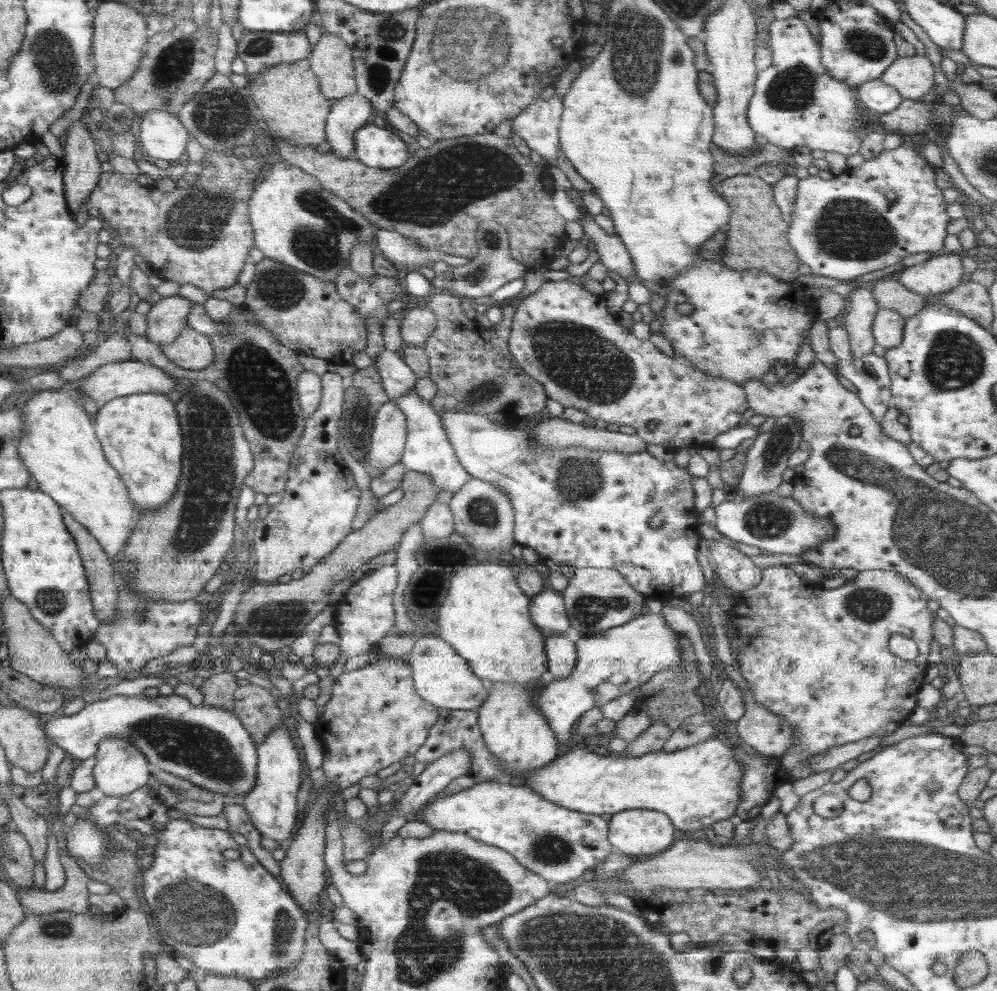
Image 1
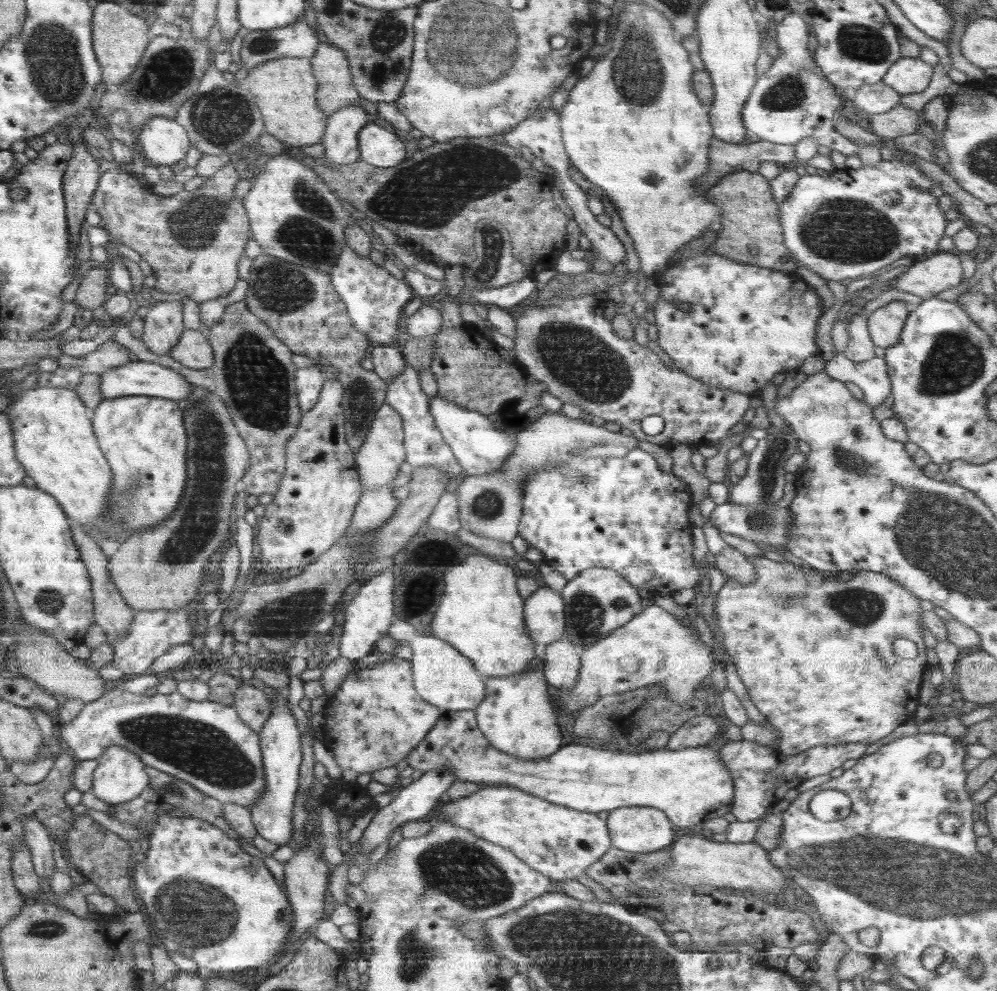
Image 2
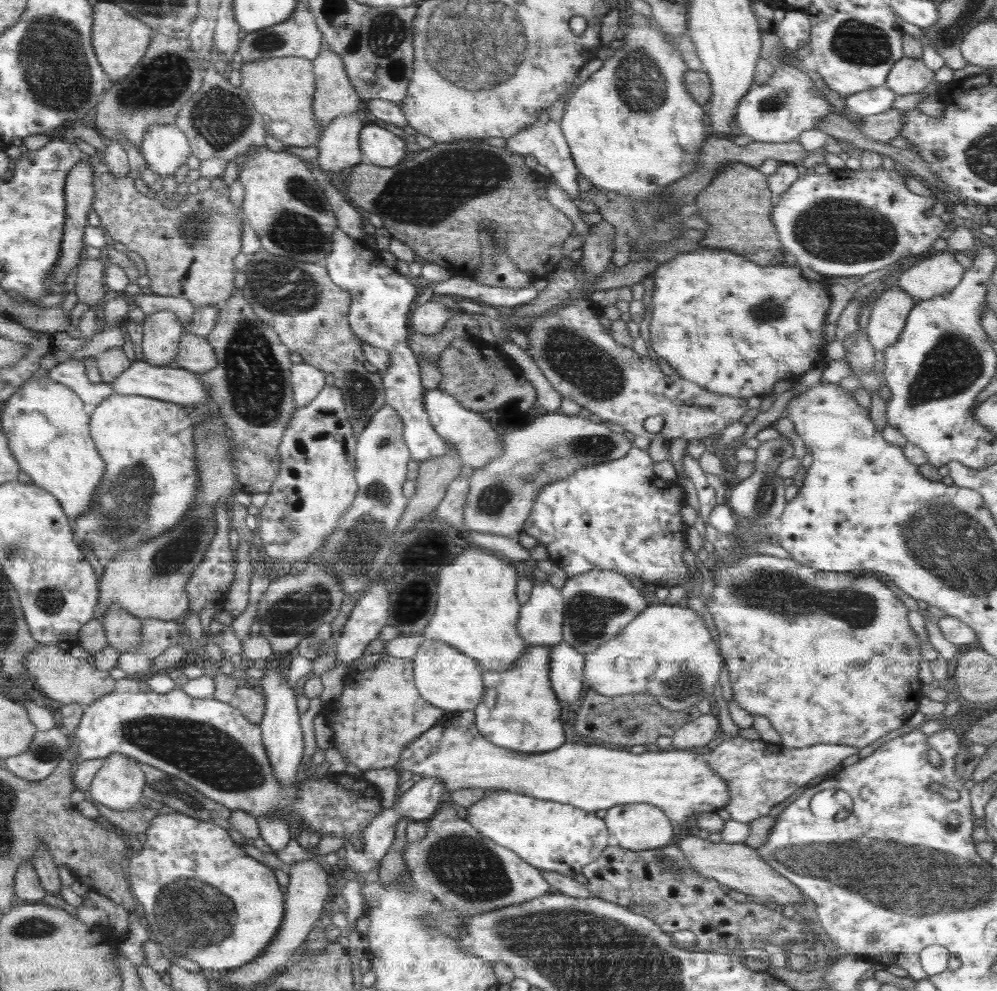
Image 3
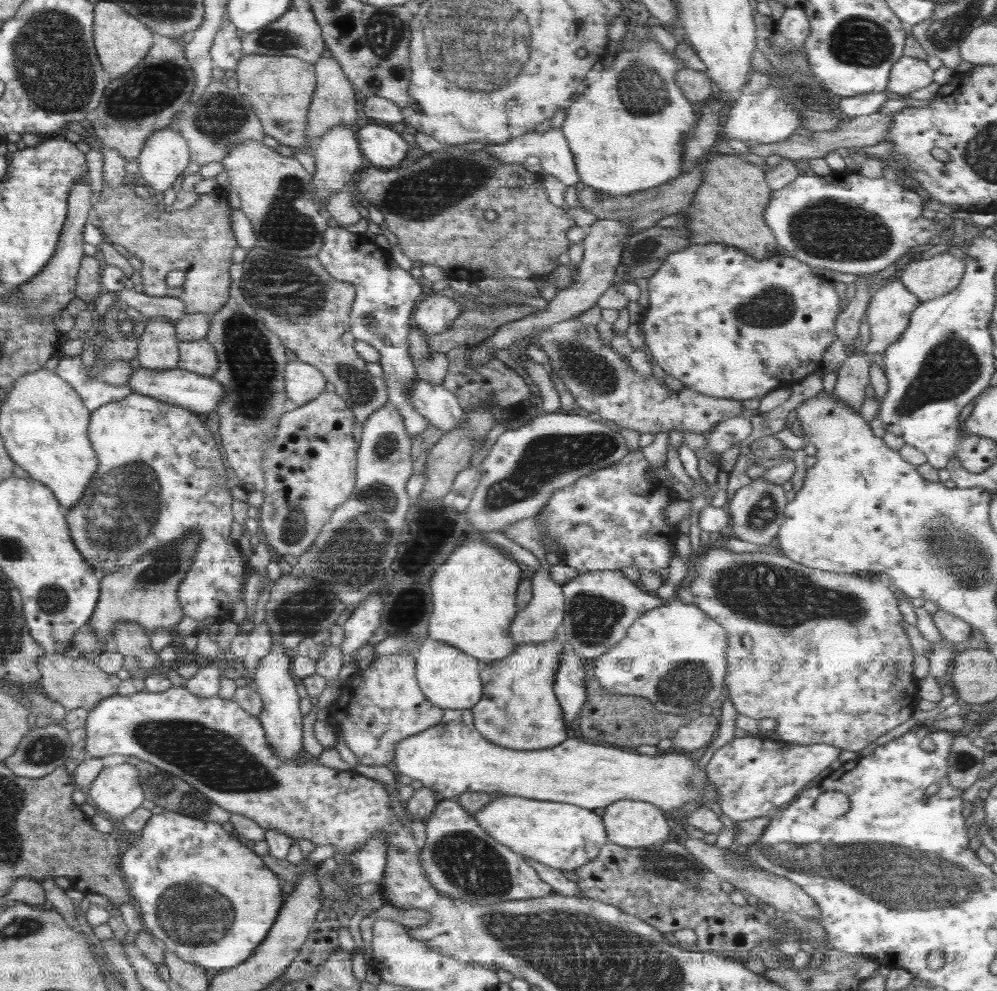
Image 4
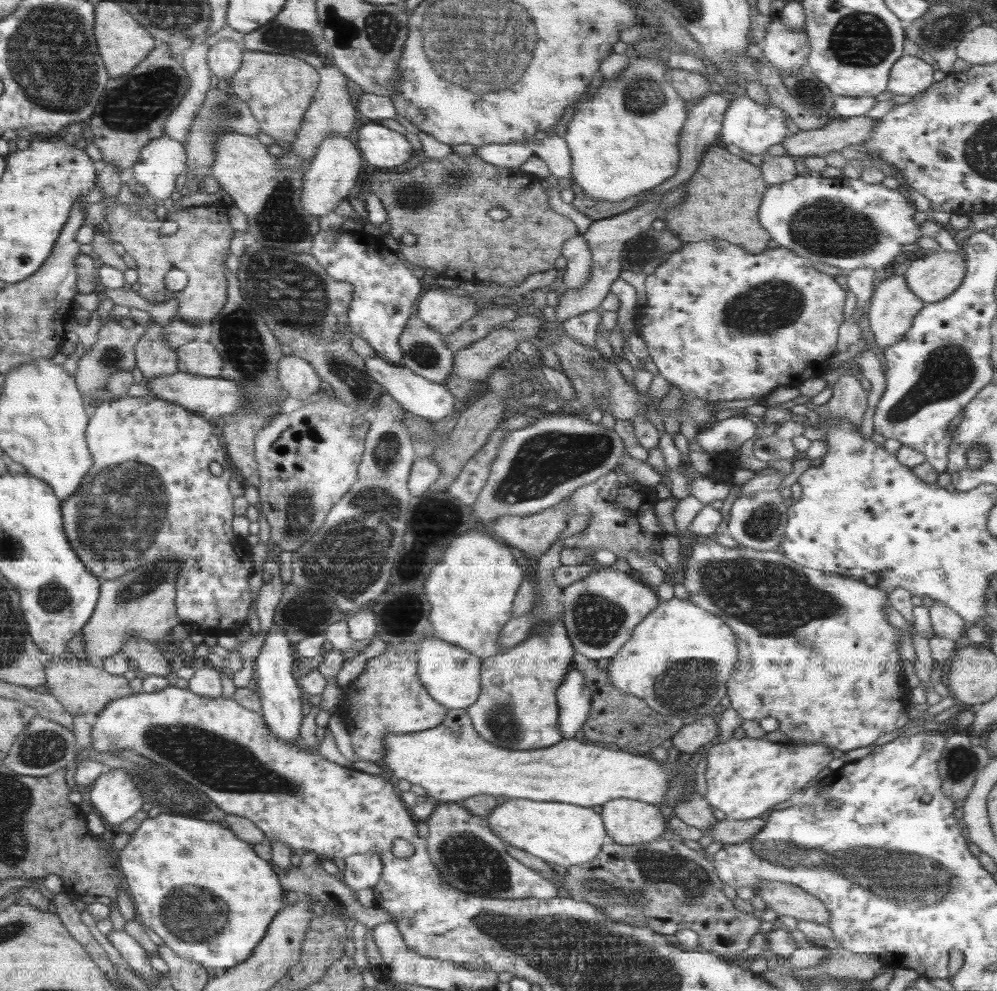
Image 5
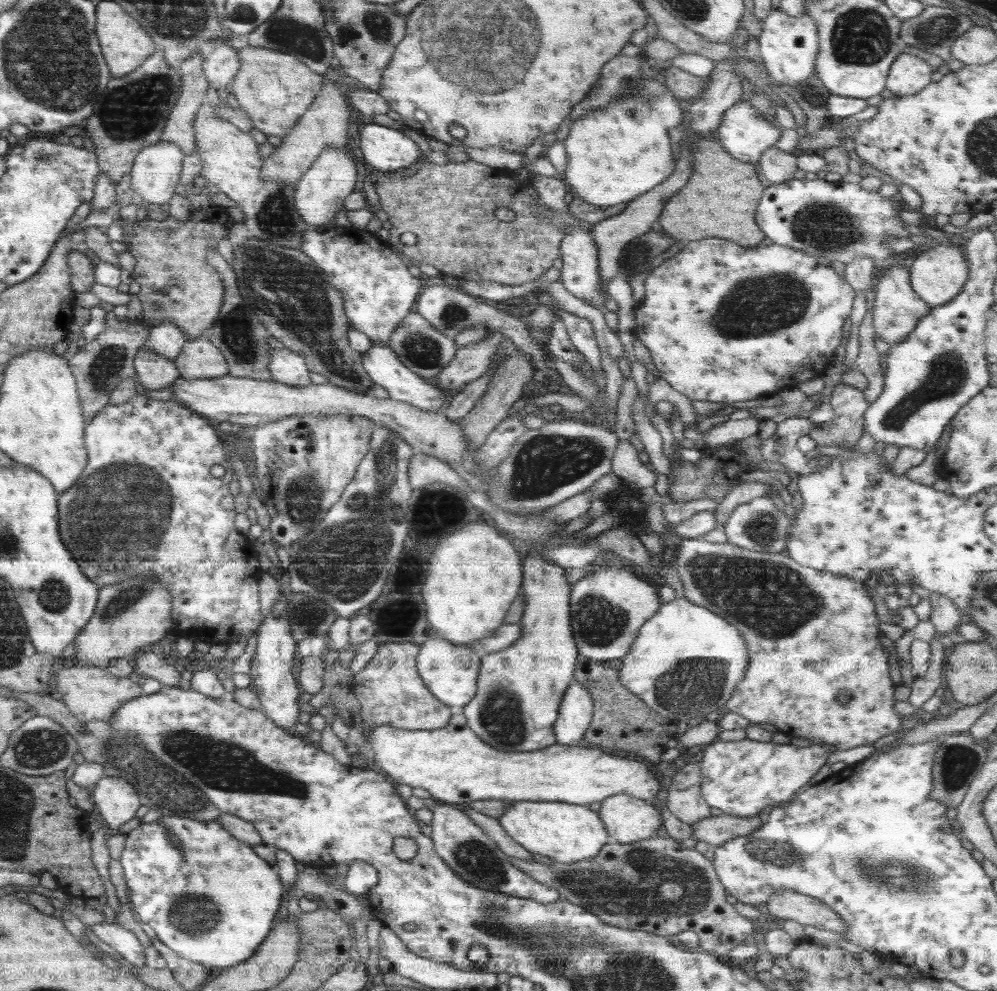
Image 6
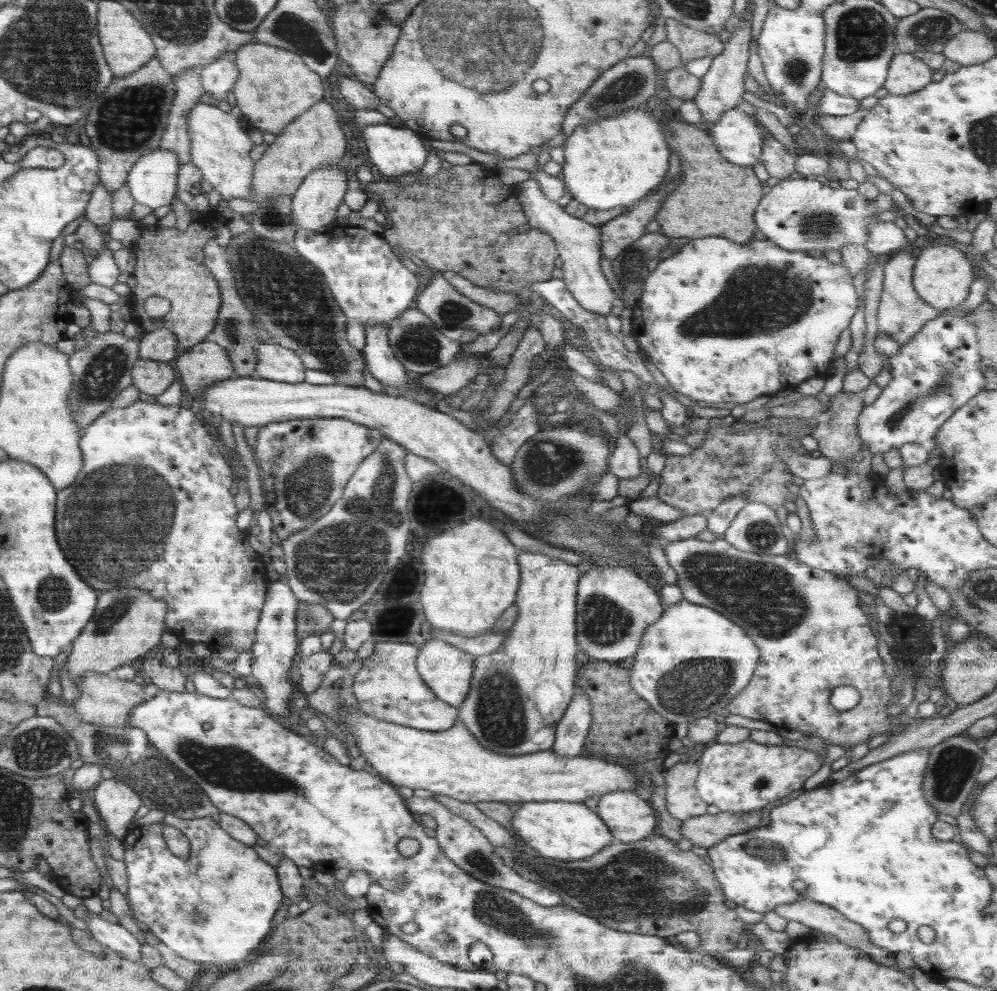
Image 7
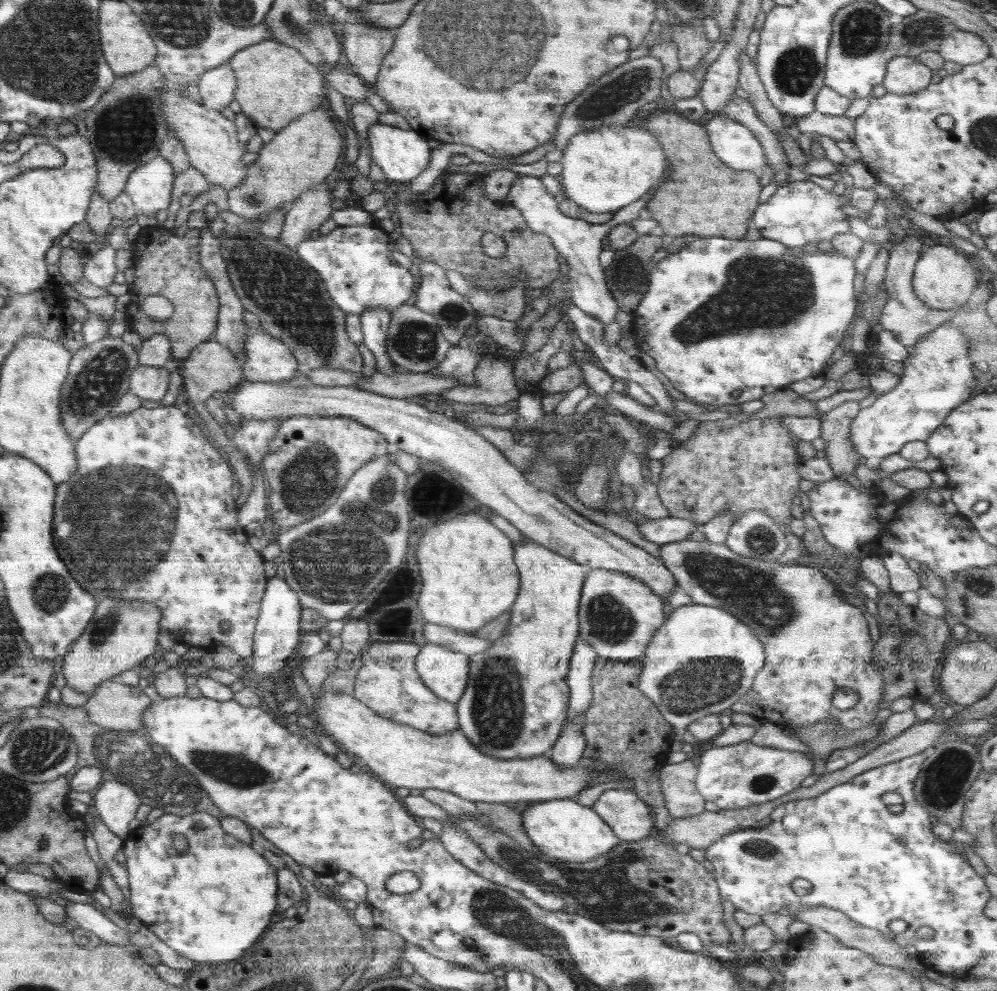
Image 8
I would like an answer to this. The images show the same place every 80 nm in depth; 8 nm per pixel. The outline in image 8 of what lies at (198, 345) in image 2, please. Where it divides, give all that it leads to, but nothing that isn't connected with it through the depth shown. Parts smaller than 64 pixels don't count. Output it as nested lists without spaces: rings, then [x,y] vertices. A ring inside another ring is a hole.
[[[206,341],[199,344],[191,351],[188,358],[183,361],[184,370],[180,372],[183,377],[182,388],[186,391],[186,396],[195,405],[202,422],[204,422],[206,430],[212,436],[212,439],[216,440],[216,443],[220,444],[221,448],[224,448],[225,454],[228,455],[228,459],[232,460],[232,467],[236,468],[237,482],[240,485],[240,497],[238,497],[238,506],[242,508],[250,496],[253,485],[253,477],[250,472],[249,466],[245,462],[245,456],[230,442],[230,439],[225,434],[219,423],[213,418],[208,409],[206,408],[205,402],[214,394],[214,392],[226,391],[234,387],[243,378],[243,369],[239,364],[239,361],[235,357],[234,353],[227,347],[227,345],[221,345],[218,341]]]

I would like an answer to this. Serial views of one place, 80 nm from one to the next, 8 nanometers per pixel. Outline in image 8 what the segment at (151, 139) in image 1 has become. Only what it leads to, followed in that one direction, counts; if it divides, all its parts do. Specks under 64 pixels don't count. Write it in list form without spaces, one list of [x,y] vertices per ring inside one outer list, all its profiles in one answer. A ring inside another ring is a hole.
[[[156,157],[144,165],[144,167],[136,169],[127,180],[125,187],[126,194],[130,196],[137,214],[146,214],[146,216],[155,216],[158,210],[166,210],[171,203],[171,194],[175,181],[175,168],[171,162],[164,157]]]

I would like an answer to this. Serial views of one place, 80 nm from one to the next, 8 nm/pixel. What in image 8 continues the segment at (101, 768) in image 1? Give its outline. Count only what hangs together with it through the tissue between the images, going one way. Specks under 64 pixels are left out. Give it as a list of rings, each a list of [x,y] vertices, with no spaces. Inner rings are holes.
[[[112,779],[102,782],[96,795],[92,798],[92,804],[98,810],[101,821],[120,838],[128,832],[130,820],[136,816],[136,810],[140,806],[142,798],[138,798],[132,788],[124,786],[121,780]]]

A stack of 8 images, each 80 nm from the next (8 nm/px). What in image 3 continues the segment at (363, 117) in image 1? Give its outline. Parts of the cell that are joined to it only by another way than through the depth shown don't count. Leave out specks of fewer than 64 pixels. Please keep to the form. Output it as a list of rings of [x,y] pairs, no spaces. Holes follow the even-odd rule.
[[[343,114],[324,128],[316,140],[320,156],[315,161],[322,171],[341,176],[346,166],[360,165],[363,154],[358,148],[358,132],[362,131],[359,114]]]

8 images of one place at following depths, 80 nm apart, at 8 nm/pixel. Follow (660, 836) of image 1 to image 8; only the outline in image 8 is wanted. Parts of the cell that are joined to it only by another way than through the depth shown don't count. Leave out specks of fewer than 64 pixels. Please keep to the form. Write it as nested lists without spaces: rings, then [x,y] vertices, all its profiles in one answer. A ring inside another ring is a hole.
[[[606,790],[591,809],[622,841],[639,841],[650,834],[653,814],[634,790]]]

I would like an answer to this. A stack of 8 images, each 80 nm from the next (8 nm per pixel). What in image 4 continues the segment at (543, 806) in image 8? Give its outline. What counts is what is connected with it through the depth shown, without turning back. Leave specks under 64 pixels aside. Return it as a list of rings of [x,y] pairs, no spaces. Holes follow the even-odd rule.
[[[494,795],[492,800],[473,815],[479,825],[500,844],[514,852],[558,870],[578,870],[596,858],[600,849],[608,842],[605,824],[601,816],[575,804],[558,801],[532,800],[523,796]]]

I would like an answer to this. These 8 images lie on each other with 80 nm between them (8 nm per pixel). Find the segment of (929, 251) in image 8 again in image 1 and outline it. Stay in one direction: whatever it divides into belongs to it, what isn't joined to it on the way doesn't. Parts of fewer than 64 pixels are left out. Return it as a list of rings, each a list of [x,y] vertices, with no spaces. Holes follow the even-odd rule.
[[[951,252],[948,254],[935,254],[930,259],[916,265],[905,267],[896,276],[904,288],[922,295],[939,294],[948,292],[967,279],[961,261],[962,253]]]

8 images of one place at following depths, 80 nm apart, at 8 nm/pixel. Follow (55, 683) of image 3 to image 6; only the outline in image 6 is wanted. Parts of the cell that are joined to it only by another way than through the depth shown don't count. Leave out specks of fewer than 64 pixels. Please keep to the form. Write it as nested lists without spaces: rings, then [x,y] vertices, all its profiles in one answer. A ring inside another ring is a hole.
[[[72,664],[70,667],[63,667],[56,673],[56,688],[56,692],[64,694],[62,702],[83,723],[90,722],[90,720],[111,720],[121,704],[143,695],[141,686],[128,677],[112,676],[106,668],[92,665]]]

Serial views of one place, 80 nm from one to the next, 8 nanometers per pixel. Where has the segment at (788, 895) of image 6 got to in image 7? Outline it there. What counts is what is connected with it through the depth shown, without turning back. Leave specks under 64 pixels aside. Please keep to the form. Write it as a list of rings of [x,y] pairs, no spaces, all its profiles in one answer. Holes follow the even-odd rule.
[[[799,898],[796,902],[791,902],[791,904],[783,904],[778,908],[773,910],[778,916],[790,920],[796,920],[796,922],[801,922],[811,929],[824,932],[825,934],[832,935],[837,938],[840,942],[847,944],[848,946],[860,949],[867,956],[870,956],[873,961],[878,964],[887,967],[896,967],[896,957],[893,952],[886,950],[885,948],[880,948],[876,946],[870,939],[867,930],[861,927],[860,924],[848,920],[844,914],[838,912],[835,908],[826,906],[820,902],[814,900],[808,900],[807,898]]]

